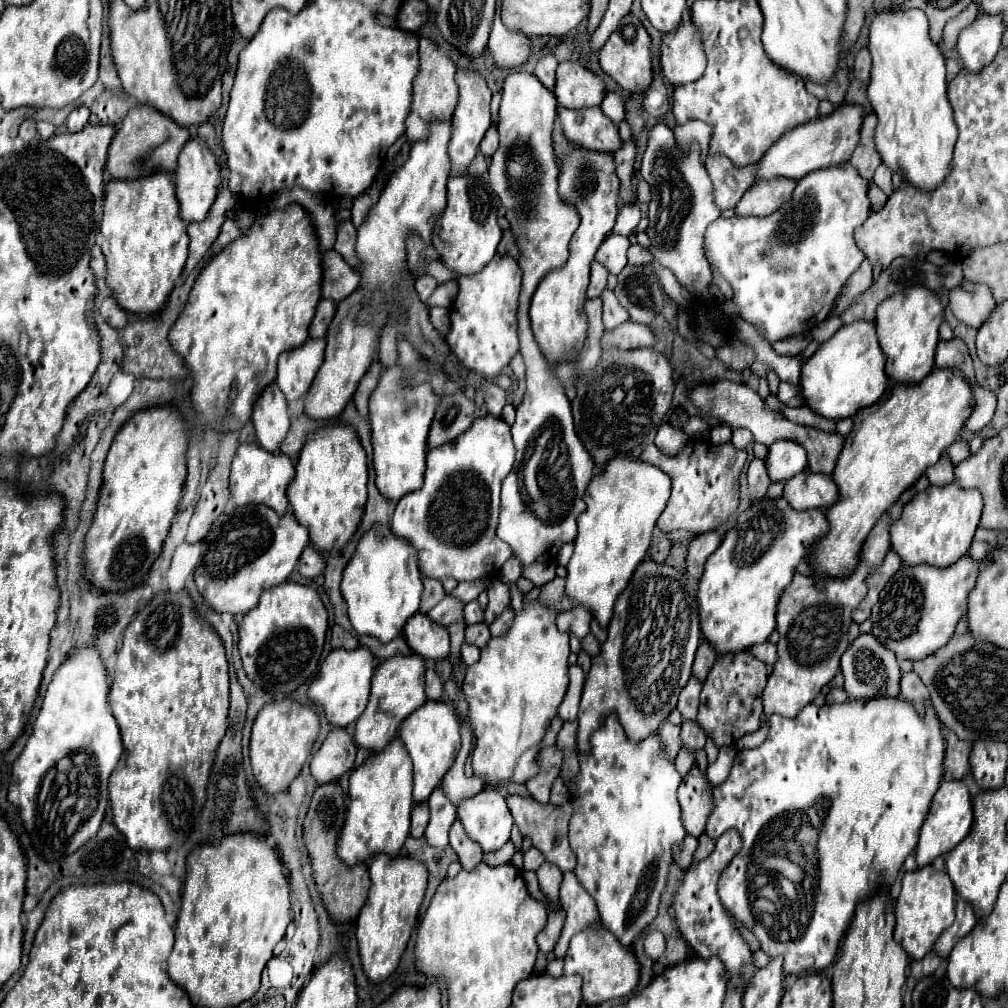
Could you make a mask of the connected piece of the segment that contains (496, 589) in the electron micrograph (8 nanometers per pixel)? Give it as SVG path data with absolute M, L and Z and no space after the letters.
M500 580L489 587L487 609L485 609L485 623L491 623L509 607L509 587Z

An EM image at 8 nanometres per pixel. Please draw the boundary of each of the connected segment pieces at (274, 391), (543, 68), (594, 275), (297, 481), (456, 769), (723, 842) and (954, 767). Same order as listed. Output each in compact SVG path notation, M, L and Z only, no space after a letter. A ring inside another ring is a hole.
M275 383L267 385L259 395L259 399L255 401L251 421L259 445L269 453L277 453L289 429L289 411L287 411L285 397L281 395Z
M553 55L541 57L541 59L537 61L537 65L535 65L535 75L537 75L537 79L539 79L545 87L549 87L549 89L553 89L557 65L559 65L559 61L557 61Z
M593 261L591 265L591 281L589 281L589 289L587 289L587 299L595 299L601 295L601 291L607 285L607 271L605 267L601 267L601 263Z
M327 425L305 437L287 497L295 519L309 529L317 551L341 549L351 539L367 501L367 455L351 425Z
M459 721L459 723L463 727L463 743L461 743L461 749L457 753L453 767L447 771L447 775L443 777L443 783L441 783L445 795L451 799L453 805L457 805L461 799L475 795L477 791L483 789L483 781L479 777L467 777L465 775L465 759L471 751L471 733L463 721Z
M737 831L723 833L715 841L713 853L707 859L703 859L701 863L693 863L685 871L683 883L681 883L681 887L675 893L673 907L675 907L675 913L677 913L677 927L679 927L679 931L687 939L687 943L697 951L697 955L704 959L708 959L711 956L719 957L721 963L731 973L731 983L747 985L751 981L753 973L755 973L751 951L749 951L747 943L743 943L743 939L739 937L735 921L727 915L725 907L721 905L721 901L717 897L717 879L719 879L723 867L729 863L729 859L733 859L733 855L737 855L739 849L741 849L741 839L739 839ZM737 975L745 975L745 979L739 981Z
M945 729L945 771L949 771L955 779L961 779L963 775L969 773L969 747L973 743L961 743L949 729Z

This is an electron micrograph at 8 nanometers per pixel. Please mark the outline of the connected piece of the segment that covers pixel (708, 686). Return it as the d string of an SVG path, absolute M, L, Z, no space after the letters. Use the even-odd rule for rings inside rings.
M749 651L725 653L717 657L713 663L701 691L701 705L697 723L705 729L705 733L717 741L717 745L729 745L731 737L739 739L741 735L753 733L759 727L759 717L763 713L763 687L767 683L767 669L757 657ZM721 739L727 741L721 741Z

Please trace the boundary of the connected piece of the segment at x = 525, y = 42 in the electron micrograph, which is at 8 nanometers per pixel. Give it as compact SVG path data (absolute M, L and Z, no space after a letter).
M499 13L495 15L487 47L499 67L517 67L517 65L525 63L527 57L531 55L529 41L531 39L521 33L507 31L499 19Z

